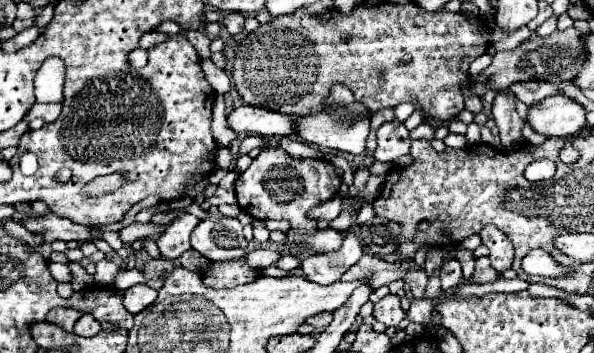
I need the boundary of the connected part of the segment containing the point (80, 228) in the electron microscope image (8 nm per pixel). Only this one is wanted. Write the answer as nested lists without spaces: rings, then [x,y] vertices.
[[[48,213],[46,217],[26,217],[22,221],[22,225],[28,231],[38,231],[44,235],[46,241],[54,241],[54,239],[62,239],[62,241],[94,241],[98,239],[102,233],[112,231],[112,229],[120,229],[120,225],[100,225],[100,227],[84,227],[84,225],[76,225],[70,219],[62,219],[54,213]]]

